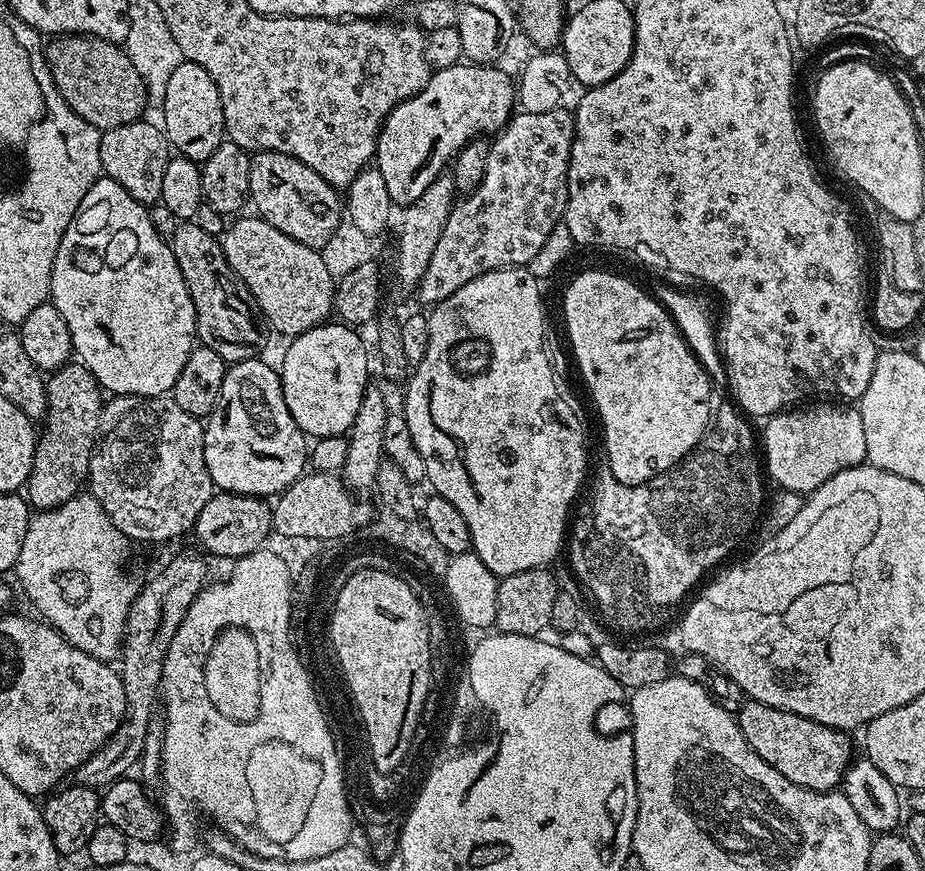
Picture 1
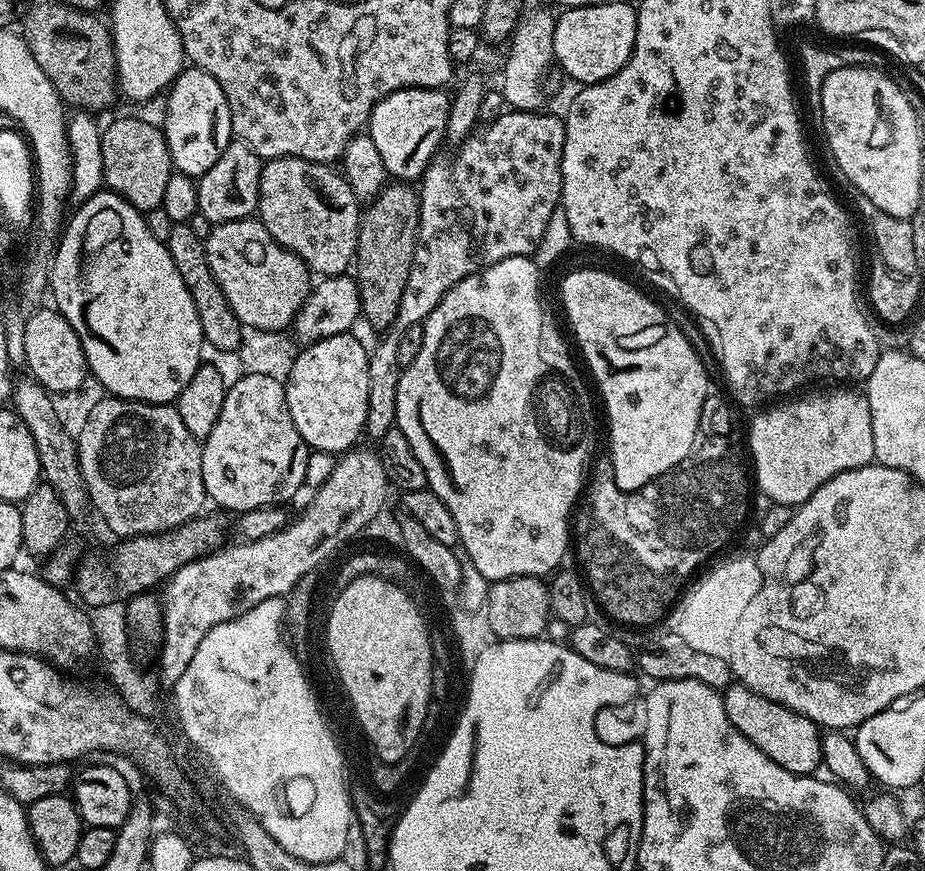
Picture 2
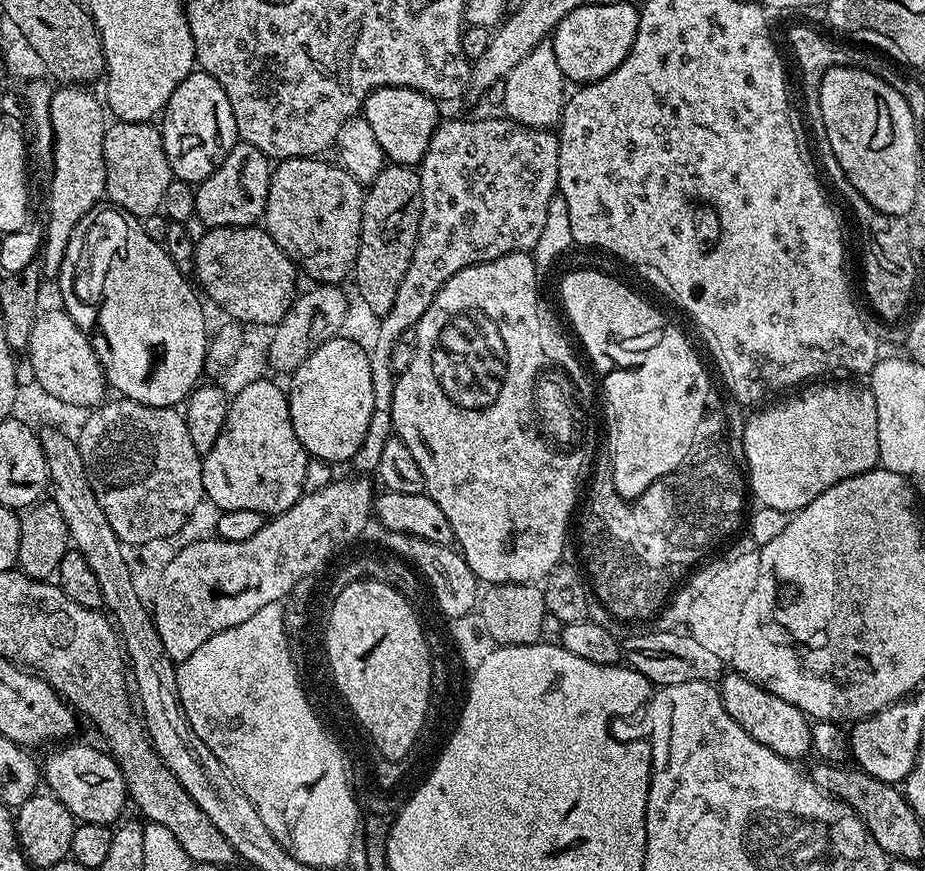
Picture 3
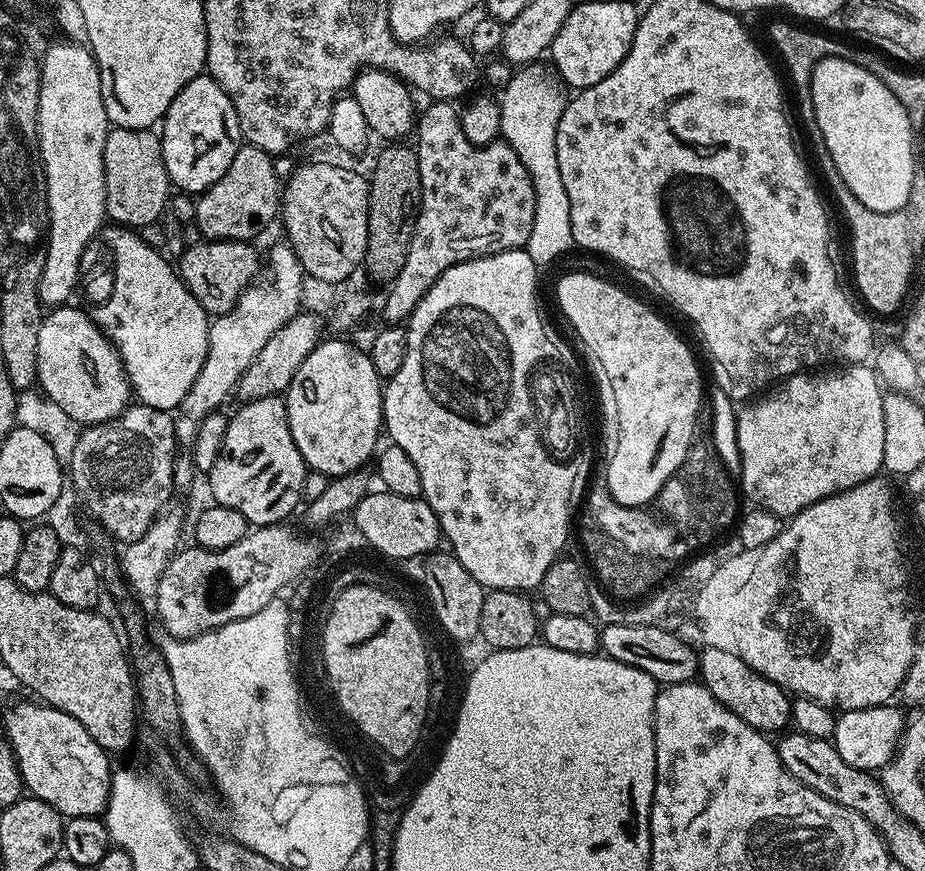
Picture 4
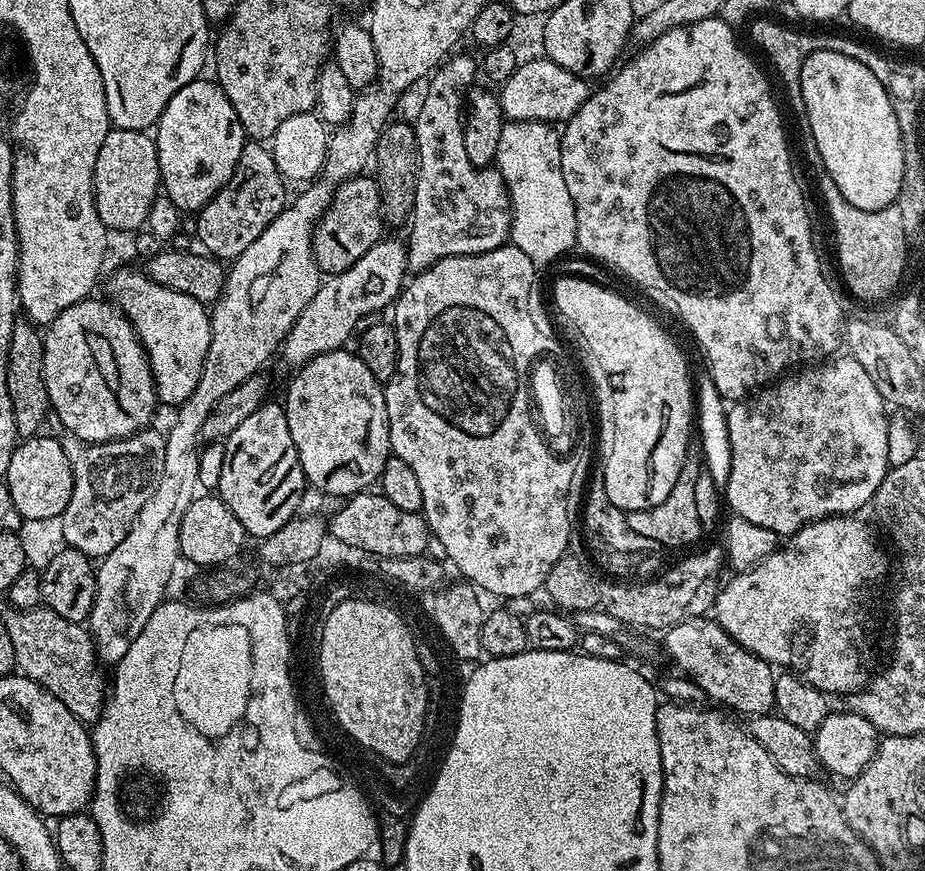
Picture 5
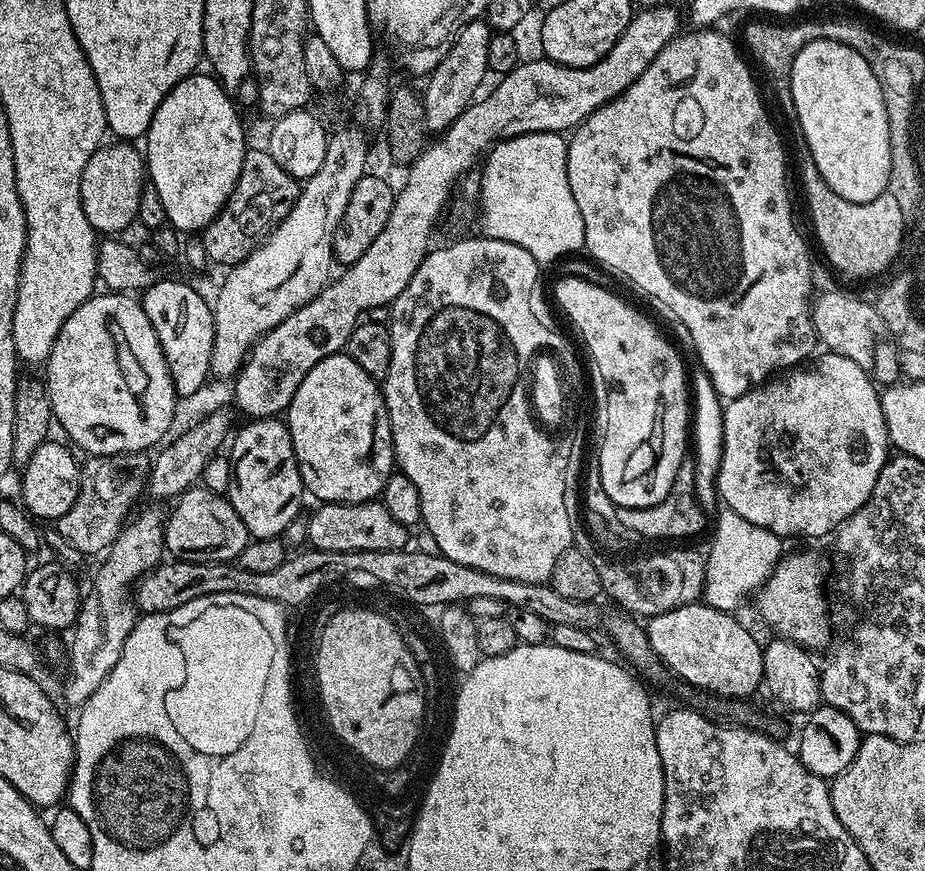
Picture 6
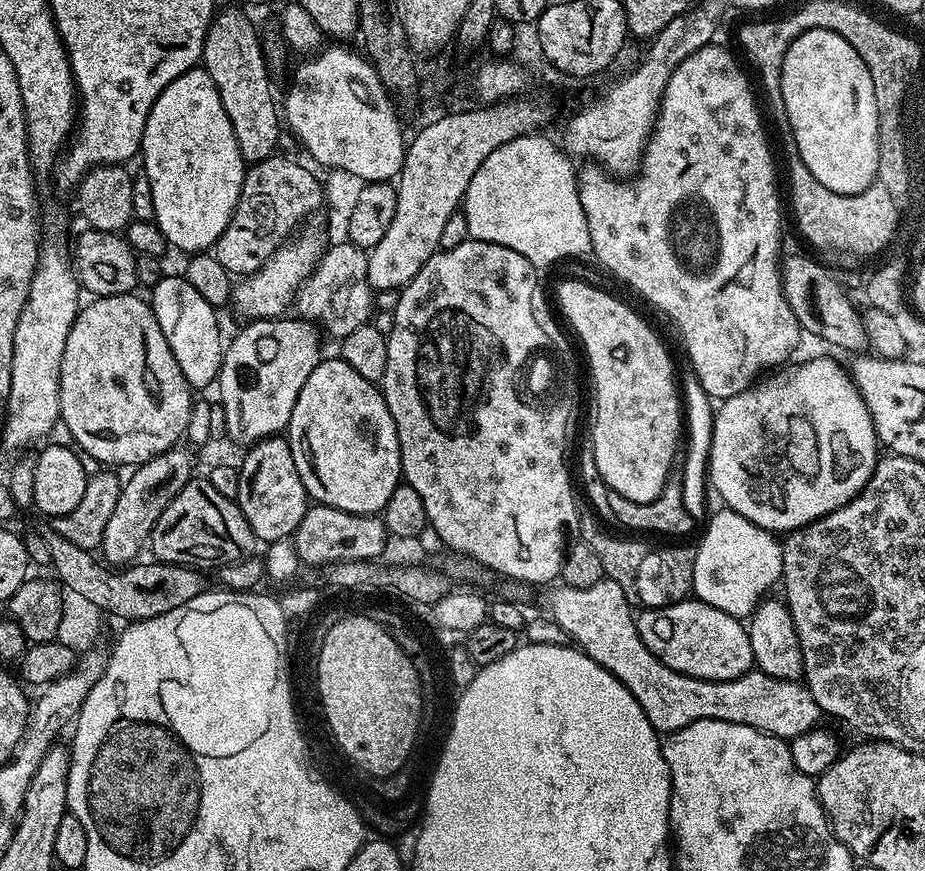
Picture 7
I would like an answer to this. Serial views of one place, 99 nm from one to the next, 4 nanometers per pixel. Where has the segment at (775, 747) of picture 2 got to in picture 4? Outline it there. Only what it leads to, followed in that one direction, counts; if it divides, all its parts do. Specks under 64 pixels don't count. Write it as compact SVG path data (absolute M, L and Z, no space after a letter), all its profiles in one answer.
M705 647L703 651L699 653L699 679L710 690L710 694L714 694L718 702L722 702L722 706L738 714L738 718L742 718L742 722L746 722L751 728L765 734L783 733L791 725L792 700L789 693L764 676L760 676L758 670L746 666L746 662L742 662L738 654L710 647Z

